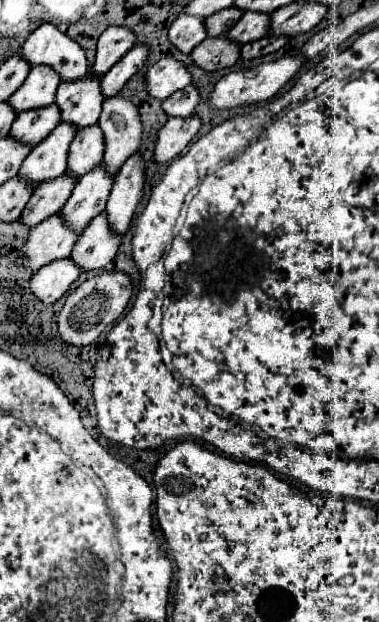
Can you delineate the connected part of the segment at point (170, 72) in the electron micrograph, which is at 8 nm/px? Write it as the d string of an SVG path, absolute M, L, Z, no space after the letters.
M172 56L158 60L146 74L146 90L158 100L166 100L170 94L182 90L190 82L190 70Z

